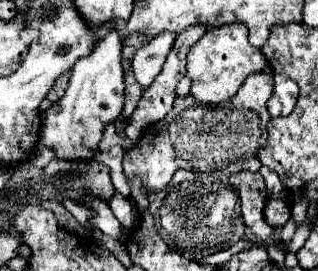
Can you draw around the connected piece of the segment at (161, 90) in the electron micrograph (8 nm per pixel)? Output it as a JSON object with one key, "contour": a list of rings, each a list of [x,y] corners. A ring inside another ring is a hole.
{"contour":[[[195,25],[195,27],[189,27],[187,31],[183,31],[183,33],[177,35],[175,45],[173,45],[173,49],[171,49],[171,53],[169,53],[169,57],[167,57],[167,61],[165,61],[161,73],[157,75],[157,79],[153,81],[153,85],[151,85],[149,89],[143,91],[143,97],[141,97],[139,105],[137,105],[135,113],[131,115],[131,123],[125,127],[125,135],[127,135],[127,139],[131,139],[131,141],[139,141],[139,137],[143,135],[143,131],[145,131],[151,123],[161,121],[161,119],[169,113],[169,109],[173,107],[173,101],[175,101],[175,87],[177,87],[179,79],[185,77],[185,73],[187,73],[187,71],[185,71],[185,65],[187,65],[187,53],[189,53],[191,45],[197,43],[197,41],[203,37],[205,31],[207,31],[205,25],[199,25],[199,27]]]}

